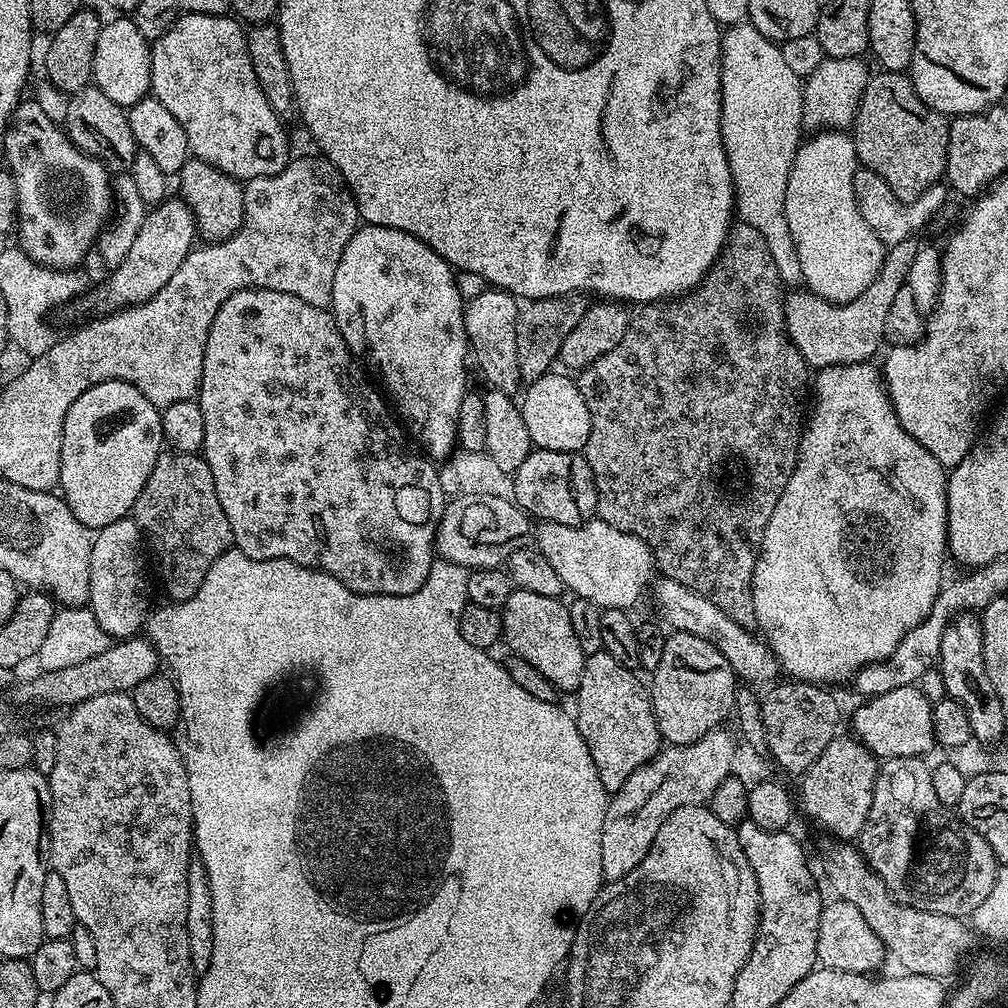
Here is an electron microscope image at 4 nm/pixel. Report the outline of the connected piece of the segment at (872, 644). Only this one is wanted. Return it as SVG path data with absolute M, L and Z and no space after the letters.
M875 363L839 364L829 368L821 368L814 376L814 395L810 400L810 411L806 423L800 433L800 453L794 466L794 474L790 474L790 482L786 482L786 490L778 498L774 506L774 514L770 514L770 522L766 522L766 530L762 538L760 556L754 566L752 593L754 594L754 614L759 635L767 640L776 655L783 675L796 682L836 686L856 673L867 664L884 660L930 614L934 606L934 598L945 583L944 560L948 556L948 472L898 422L898 414L884 387L882 372Z

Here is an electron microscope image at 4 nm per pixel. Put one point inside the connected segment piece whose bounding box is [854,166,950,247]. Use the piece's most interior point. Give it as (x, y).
(893, 220)

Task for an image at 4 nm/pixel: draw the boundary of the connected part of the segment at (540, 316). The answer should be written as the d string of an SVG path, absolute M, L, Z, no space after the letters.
M587 295L551 296L541 300L529 300L520 308L516 319L516 341L518 342L518 370L520 379L531 382L542 378L557 363L562 342L566 342L566 334L578 326L582 314L590 307Z

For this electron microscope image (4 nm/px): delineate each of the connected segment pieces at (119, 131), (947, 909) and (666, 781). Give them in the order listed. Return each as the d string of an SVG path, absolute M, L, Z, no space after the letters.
M94 86L71 93L68 101L70 106L62 125L68 137L89 156L101 160L109 173L127 173L131 169L138 149L134 134L130 130L126 109L118 102L110 102L110 98L106 98L106 94L102 94L102 90Z
M891 756L877 767L874 798L866 826L858 837L858 849L898 903L934 914L968 918L982 906L989 889L993 889L998 865L986 838L965 824L934 794L932 768L928 762L923 756Z
M724 726L718 727L710 734L703 735L696 744L665 747L656 753L656 757L649 764L643 764L641 768L634 770L634 774L626 778L620 791L611 793L606 818L602 822L602 874L605 881L611 882L618 878L626 878L626 874L630 874L630 870L634 870L634 866L638 866L638 862L646 858L662 822L666 822L666 818L670 818L674 810L687 804L707 805L712 799L714 790L722 786L726 777L733 775L735 768L732 767L736 764L736 742L738 744L738 740L726 729L727 727Z

